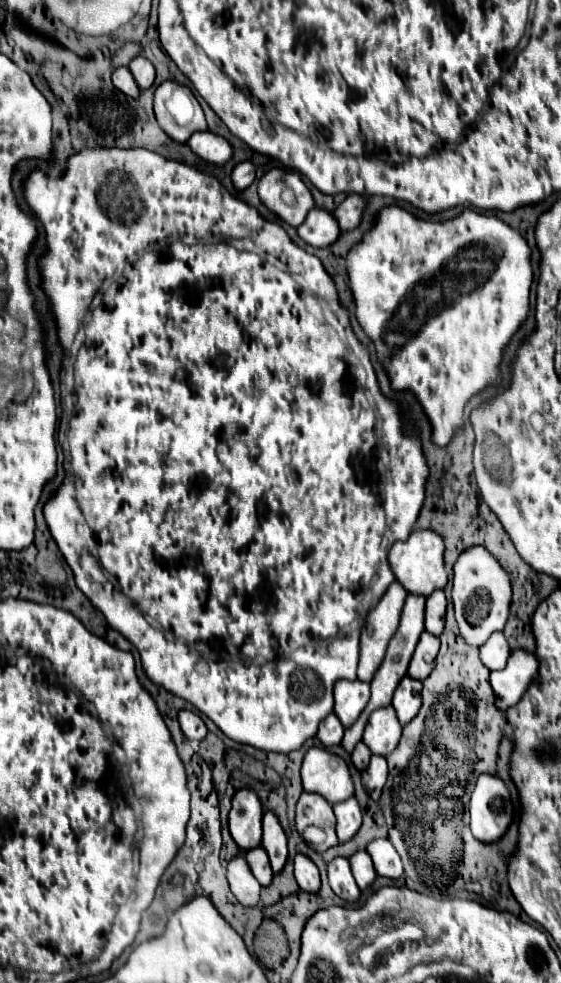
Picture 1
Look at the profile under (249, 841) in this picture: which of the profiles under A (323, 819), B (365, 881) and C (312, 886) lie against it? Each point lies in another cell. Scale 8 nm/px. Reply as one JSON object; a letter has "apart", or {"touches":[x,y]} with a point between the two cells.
{"A":"apart","B":"apart","C":"apart"}

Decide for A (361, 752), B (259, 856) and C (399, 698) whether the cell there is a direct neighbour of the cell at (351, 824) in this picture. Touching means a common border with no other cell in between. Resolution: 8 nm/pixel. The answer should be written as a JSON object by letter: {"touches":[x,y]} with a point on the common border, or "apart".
{"A":"apart","B":"apart","C":"apart"}

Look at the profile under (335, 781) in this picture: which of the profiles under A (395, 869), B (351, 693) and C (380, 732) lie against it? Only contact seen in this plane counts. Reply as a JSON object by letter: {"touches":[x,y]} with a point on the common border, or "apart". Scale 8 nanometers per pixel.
{"A":"apart","B":"apart","C":"apart"}

